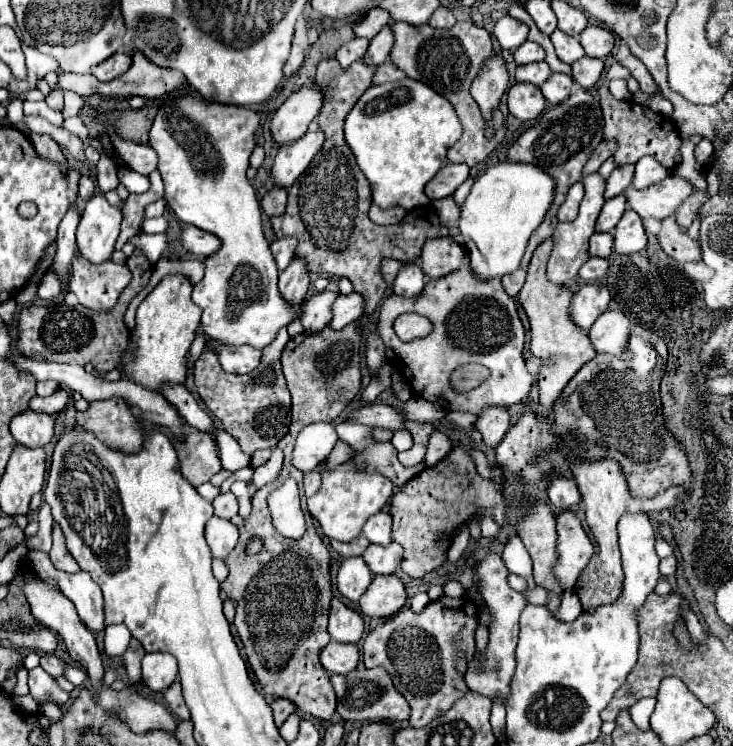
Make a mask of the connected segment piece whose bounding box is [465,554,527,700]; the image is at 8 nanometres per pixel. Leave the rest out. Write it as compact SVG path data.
M487 554L479 566L475 580L483 586L483 600L491 610L491 626L489 626L489 646L485 652L485 668L477 668L477 660L469 664L469 670L465 674L465 682L473 692L481 692L483 696L489 696L491 700L495 698L507 698L509 696L509 680L515 672L515 646L517 646L517 636L519 636L519 616L527 604L525 596L521 592L515 592L507 584L509 570L505 568L503 560L499 554Z

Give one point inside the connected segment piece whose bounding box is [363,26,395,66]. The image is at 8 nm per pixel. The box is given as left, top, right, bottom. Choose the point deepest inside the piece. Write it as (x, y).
(379, 48)

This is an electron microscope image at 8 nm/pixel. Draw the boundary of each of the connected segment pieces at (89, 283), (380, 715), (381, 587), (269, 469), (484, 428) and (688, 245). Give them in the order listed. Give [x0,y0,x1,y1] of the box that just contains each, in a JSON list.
[[67,256,131,310],[331,664,409,722],[359,574,407,618],[251,448,283,488],[475,408,509,448],[657,216,701,264]]

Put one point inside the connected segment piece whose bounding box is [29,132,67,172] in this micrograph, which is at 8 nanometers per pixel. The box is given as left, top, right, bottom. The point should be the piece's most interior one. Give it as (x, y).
(46, 146)

